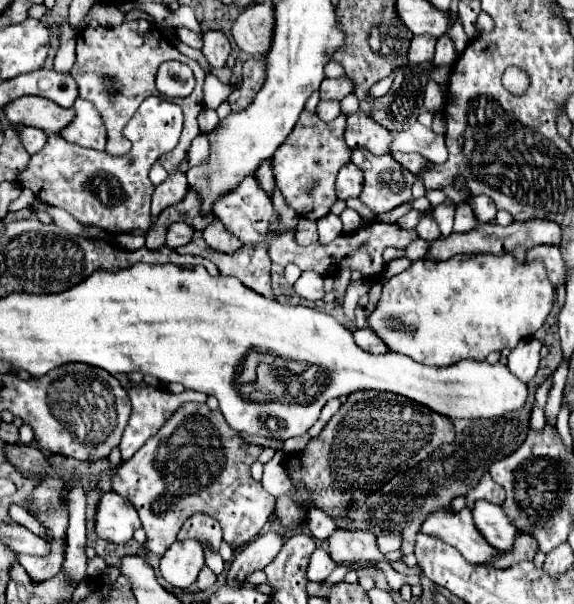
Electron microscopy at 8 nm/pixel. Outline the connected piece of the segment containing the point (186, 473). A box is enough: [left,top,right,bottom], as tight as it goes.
[111,403,275,555]

